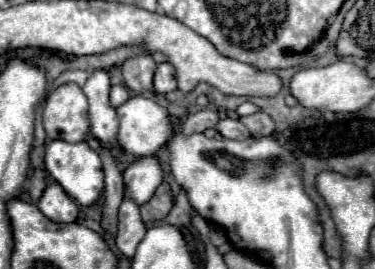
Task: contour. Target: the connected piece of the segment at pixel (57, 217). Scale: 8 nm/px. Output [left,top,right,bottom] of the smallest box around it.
[37,183,77,223]

